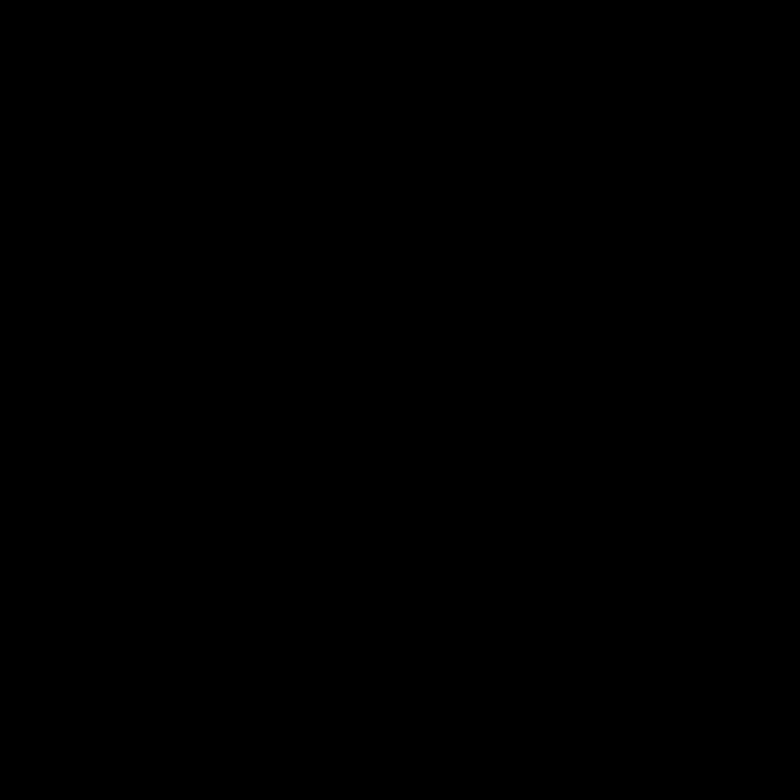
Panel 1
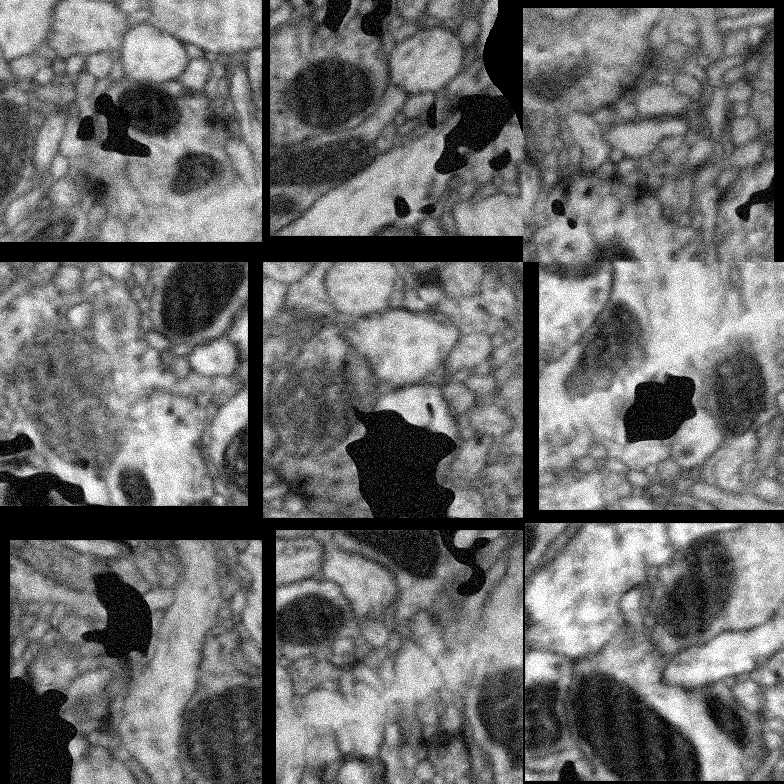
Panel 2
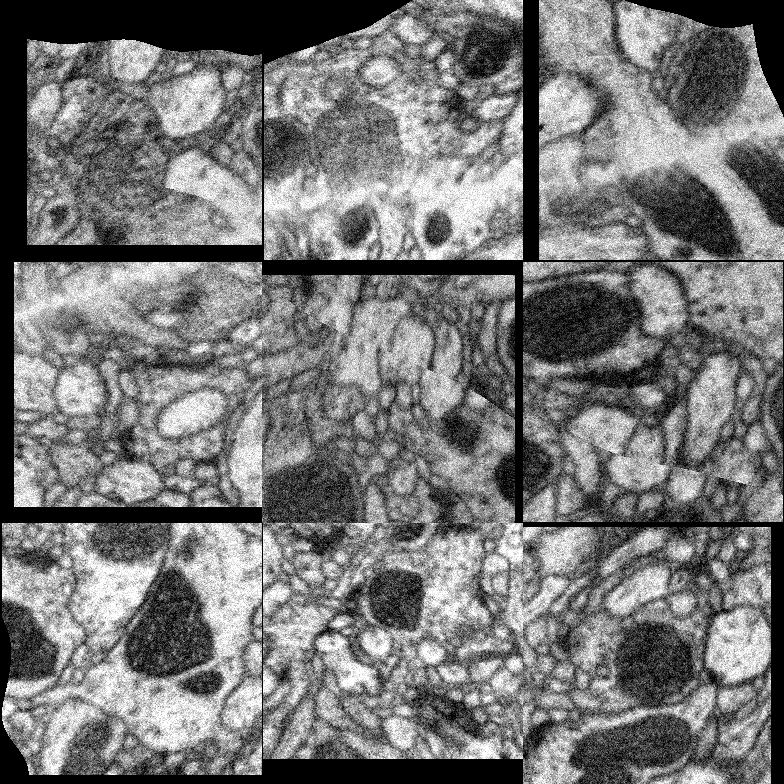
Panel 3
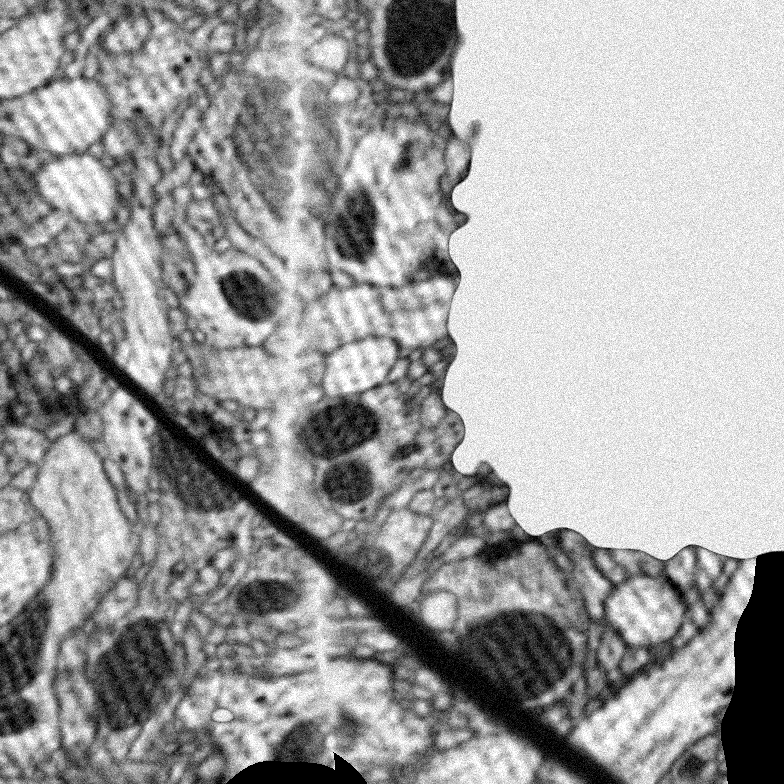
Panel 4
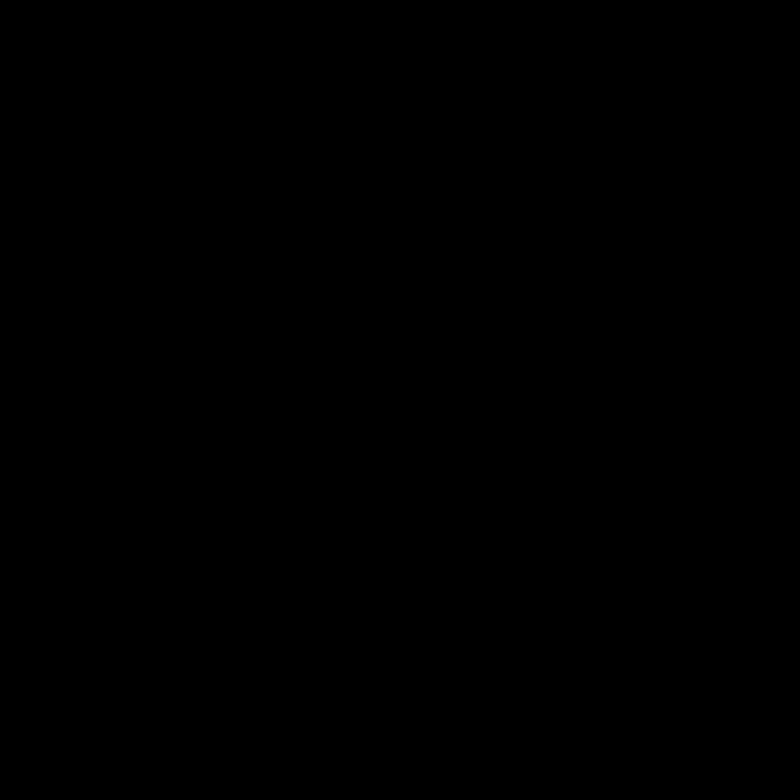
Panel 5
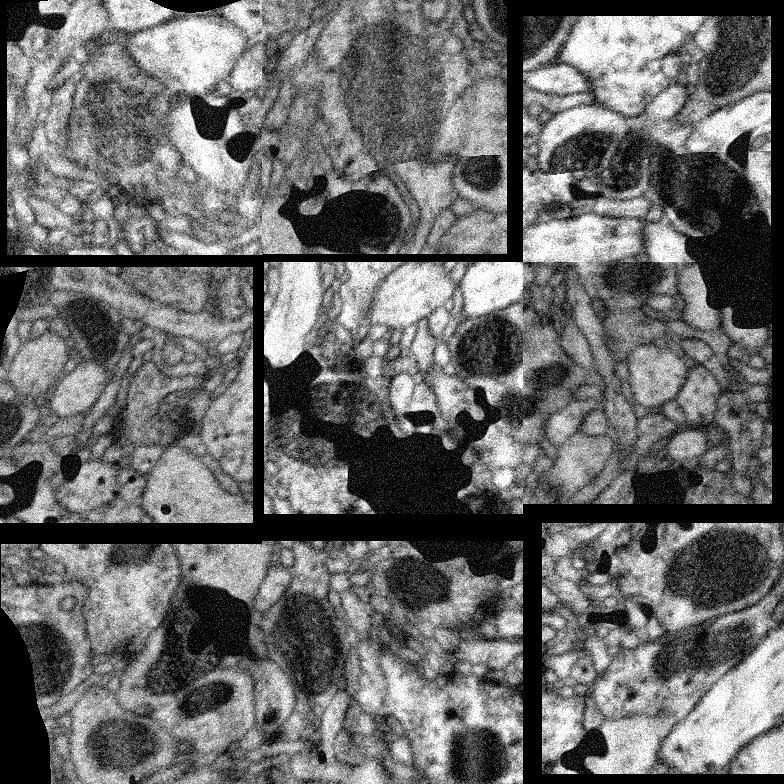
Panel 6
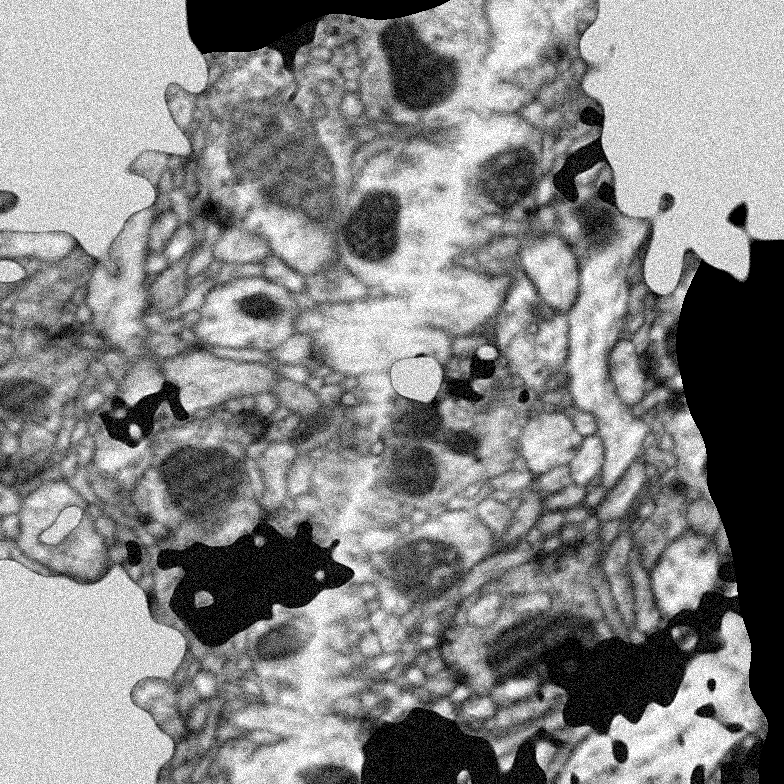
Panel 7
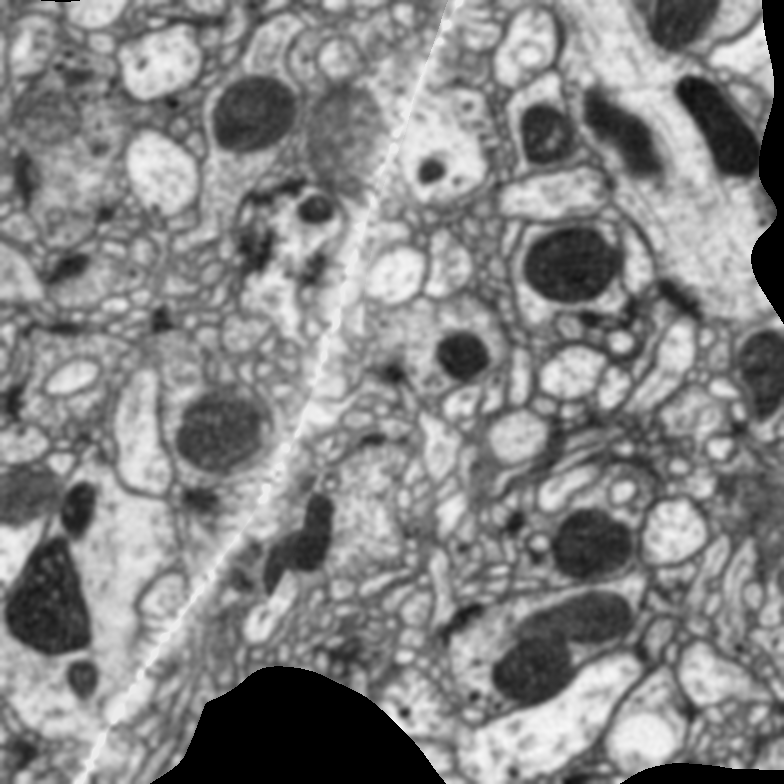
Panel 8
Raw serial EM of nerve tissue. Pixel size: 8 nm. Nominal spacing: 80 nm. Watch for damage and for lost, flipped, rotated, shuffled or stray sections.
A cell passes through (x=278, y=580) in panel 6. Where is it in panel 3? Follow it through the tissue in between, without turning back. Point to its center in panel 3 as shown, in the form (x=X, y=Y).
(x=275, y=597)

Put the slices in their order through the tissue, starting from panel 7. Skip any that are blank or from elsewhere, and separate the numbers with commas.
7, 4, 6, 2, 3, 8

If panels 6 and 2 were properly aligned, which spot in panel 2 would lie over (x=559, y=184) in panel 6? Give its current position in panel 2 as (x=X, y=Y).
(x=201, y=480)

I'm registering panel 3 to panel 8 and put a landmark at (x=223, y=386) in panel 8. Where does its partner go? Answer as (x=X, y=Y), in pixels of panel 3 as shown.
(x=315, y=464)

